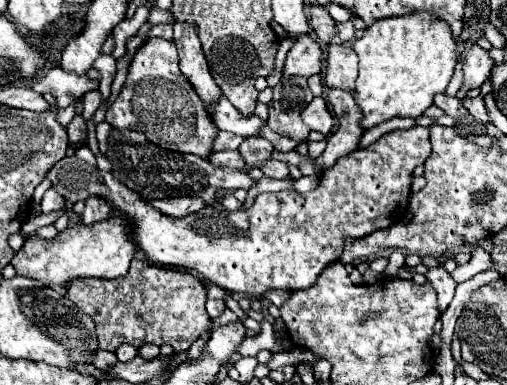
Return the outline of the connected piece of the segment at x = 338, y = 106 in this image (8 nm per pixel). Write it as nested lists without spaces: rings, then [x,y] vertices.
[[[327,88],[327,102],[339,118],[339,128],[327,138],[325,152],[315,160],[317,174],[331,168],[331,164],[335,164],[341,156],[357,150],[357,142],[363,134],[363,128],[359,126],[361,112],[349,92],[343,92],[339,88]]]

